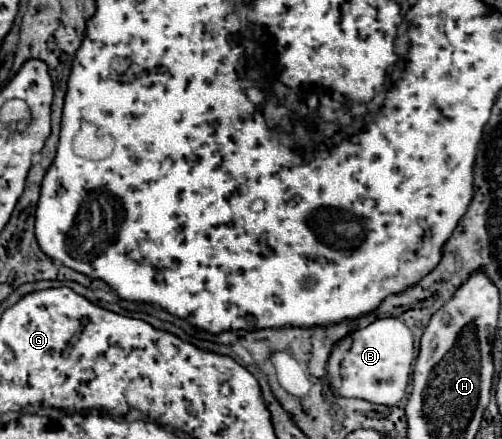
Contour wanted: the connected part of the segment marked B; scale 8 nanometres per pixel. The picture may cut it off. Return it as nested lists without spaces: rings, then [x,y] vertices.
[[[377,319],[371,325],[351,333],[335,345],[335,351],[327,363],[329,383],[337,395],[357,397],[379,405],[395,405],[404,397],[413,363],[413,333],[411,329],[395,319]]]

